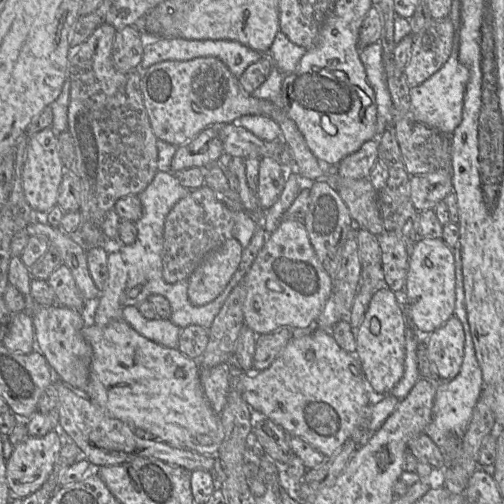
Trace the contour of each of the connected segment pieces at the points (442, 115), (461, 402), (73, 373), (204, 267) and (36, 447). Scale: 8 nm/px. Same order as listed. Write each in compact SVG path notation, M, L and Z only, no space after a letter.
M454 34L452 52L446 63L423 83L410 88L413 117L429 128L451 136L462 121L469 77L468 68L459 60L459 34Z
M459 246L451 247L455 260L455 276L456 276L456 302L454 315L461 321L464 333L464 359L459 373L448 381L441 381L436 386L434 397L434 405L432 408L432 420L425 429L425 434L438 446L443 446L446 435L456 433L463 436L472 418L474 407L476 406L482 391L483 379L482 371L476 358L474 344L470 333L470 327L467 320L465 297L463 287L462 259Z
M39 306L32 315L36 350L46 359L49 366L68 385L84 391L90 380L92 349L82 335L85 326L79 310L65 306Z
M229 238L207 254L187 280L189 301L196 306L214 301L237 271L242 252L242 245Z
M59 428L48 432L42 437L27 436L13 447L12 454L6 460L6 479L11 498L25 498L38 491L53 472L62 444Z

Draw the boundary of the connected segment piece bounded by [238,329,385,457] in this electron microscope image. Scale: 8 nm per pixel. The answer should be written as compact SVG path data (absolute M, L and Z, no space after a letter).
M295 329L293 338L268 368L239 375L238 389L253 413L266 416L286 433L303 438L329 457L354 434L360 418L371 421L373 405L385 395L372 389L355 355L342 349L329 331Z

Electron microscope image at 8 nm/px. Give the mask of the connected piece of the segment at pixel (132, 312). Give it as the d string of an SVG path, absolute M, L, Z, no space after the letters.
M124 306L124 319L133 329L147 339L167 348L178 349L178 339L182 328L175 325L170 319L145 318L136 306Z

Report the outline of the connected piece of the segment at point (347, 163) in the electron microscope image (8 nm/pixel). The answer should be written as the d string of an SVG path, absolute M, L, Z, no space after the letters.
M377 138L366 141L359 150L346 156L336 168L339 178L369 179L370 171L378 161Z

